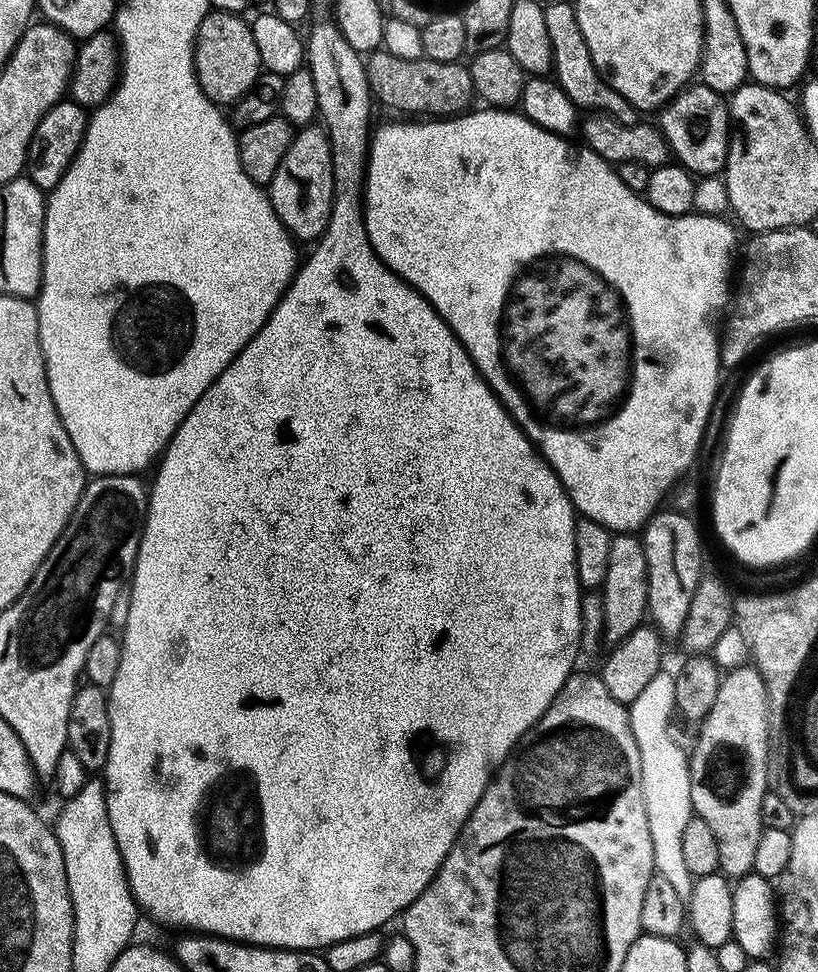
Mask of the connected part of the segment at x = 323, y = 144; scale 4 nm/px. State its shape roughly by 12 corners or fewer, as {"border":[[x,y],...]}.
{"border":[[321,127],[293,135],[268,186],[293,239],[319,239],[332,213]]}

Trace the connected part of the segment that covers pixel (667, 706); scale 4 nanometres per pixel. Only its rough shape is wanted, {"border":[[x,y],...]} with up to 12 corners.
{"border":[[662,670],[628,717],[655,871],[683,898],[694,877],[683,836],[694,813],[687,751],[668,723]]}

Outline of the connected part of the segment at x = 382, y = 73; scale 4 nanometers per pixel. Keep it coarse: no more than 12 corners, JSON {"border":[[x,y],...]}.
{"border":[[367,53],[373,97],[400,114],[463,113],[474,100],[460,62]]}

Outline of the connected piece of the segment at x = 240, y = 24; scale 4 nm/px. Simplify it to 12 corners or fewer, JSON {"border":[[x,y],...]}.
{"border":[[209,11],[196,35],[196,77],[235,105],[262,71],[252,25]]}

